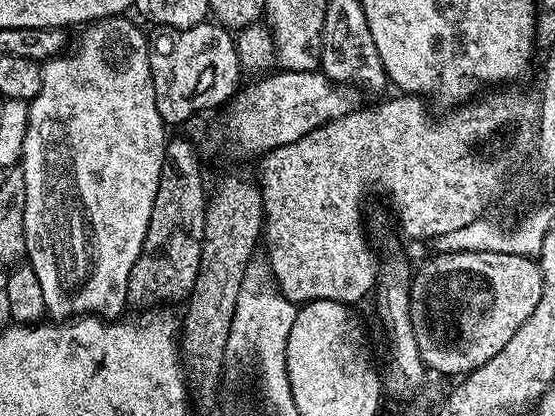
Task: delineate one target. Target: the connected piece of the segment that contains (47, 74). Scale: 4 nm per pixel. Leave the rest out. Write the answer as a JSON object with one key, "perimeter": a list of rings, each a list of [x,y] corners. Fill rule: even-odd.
{"perimeter":[[[129,17],[99,19],[84,28],[81,40],[73,52],[56,55],[54,59],[44,60],[41,67],[42,88],[29,103],[27,137],[23,141],[23,153],[19,170],[25,188],[25,228],[27,229],[28,266],[35,269],[43,288],[45,310],[54,320],[68,321],[86,315],[96,315],[106,321],[113,321],[129,303],[129,278],[131,269],[143,249],[143,237],[147,237],[147,225],[151,221],[151,209],[155,205],[155,193],[159,189],[159,177],[165,164],[165,144],[167,142],[167,124],[159,117],[155,101],[155,85],[149,64],[150,40],[129,20]]]}

